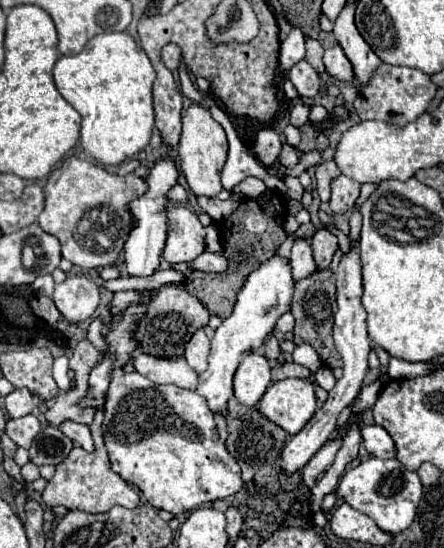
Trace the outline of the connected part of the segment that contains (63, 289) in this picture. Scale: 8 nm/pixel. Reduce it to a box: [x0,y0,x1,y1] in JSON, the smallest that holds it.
[53,275,99,323]

